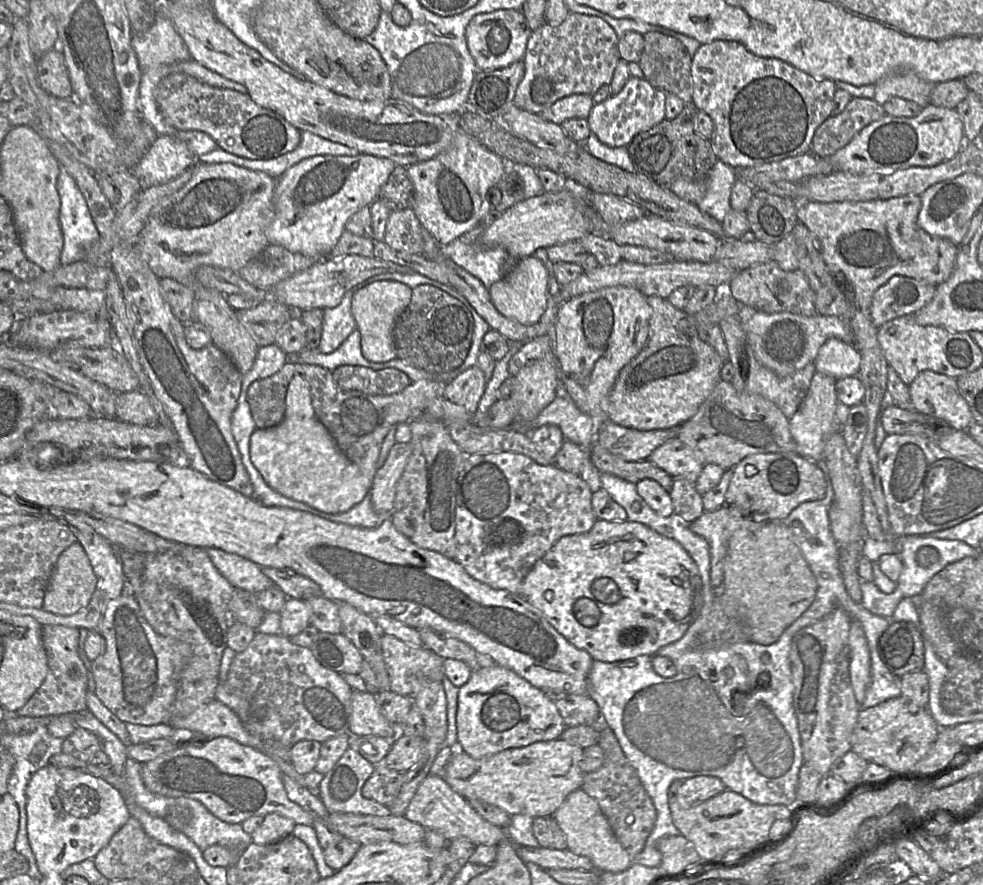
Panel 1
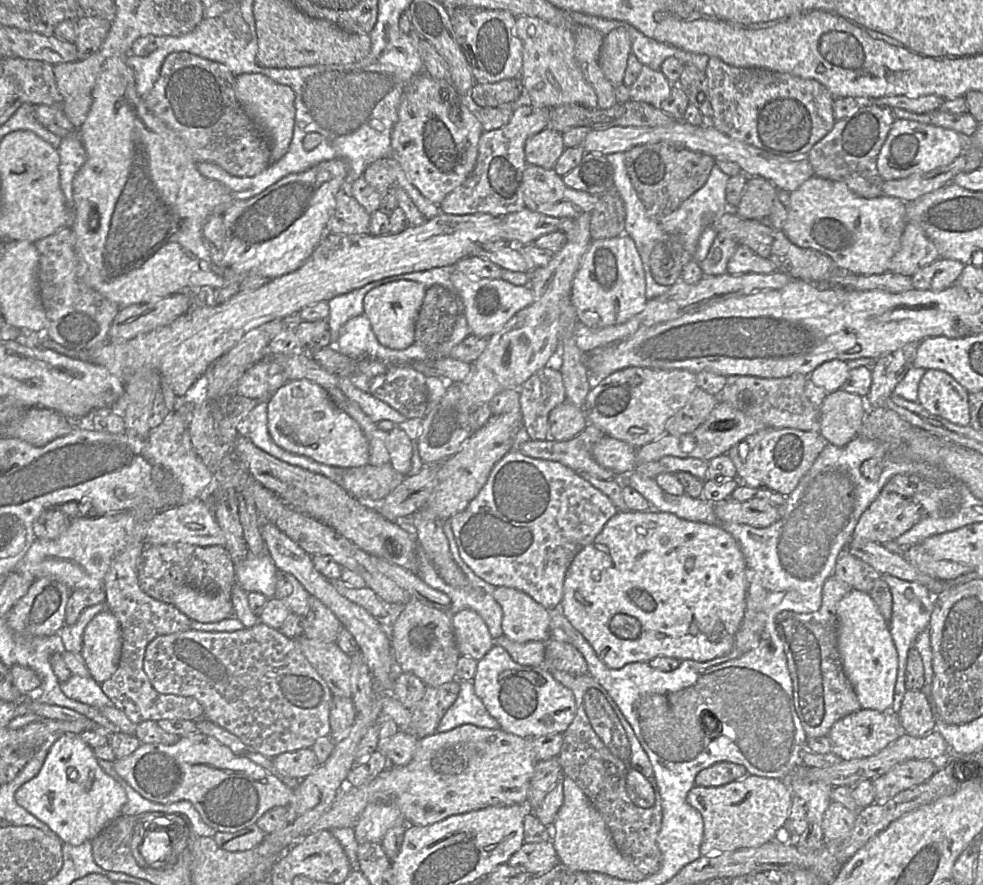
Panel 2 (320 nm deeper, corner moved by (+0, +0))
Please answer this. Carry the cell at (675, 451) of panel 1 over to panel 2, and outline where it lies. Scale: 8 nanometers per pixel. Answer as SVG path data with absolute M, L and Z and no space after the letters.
M604 436L595 444L592 455L602 467L621 476L634 471L637 466L636 451L636 448L626 442Z

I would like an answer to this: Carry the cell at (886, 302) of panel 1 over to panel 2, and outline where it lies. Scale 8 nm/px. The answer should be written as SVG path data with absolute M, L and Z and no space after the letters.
M939 258L911 276L913 289L941 291L956 283L964 264L958 260Z

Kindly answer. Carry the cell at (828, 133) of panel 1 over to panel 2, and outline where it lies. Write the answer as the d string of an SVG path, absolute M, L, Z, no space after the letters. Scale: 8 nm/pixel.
M859 103L853 114L836 120L831 131L809 151L808 161L814 176L842 182L863 198L882 196L884 180L877 171L876 159L894 120L892 109L888 106Z

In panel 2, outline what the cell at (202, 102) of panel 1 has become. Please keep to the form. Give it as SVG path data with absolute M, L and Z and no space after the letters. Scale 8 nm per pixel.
M189 52L170 53L153 88L141 97L146 108L182 139L196 163L214 163L237 177L255 176L270 165L269 141L238 101L236 76L225 65Z

